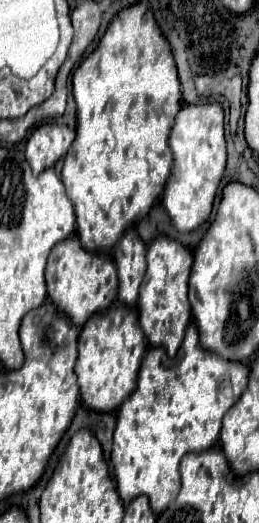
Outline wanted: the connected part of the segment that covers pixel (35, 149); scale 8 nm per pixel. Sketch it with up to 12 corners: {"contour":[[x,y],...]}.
{"contour":[[41,124],[27,138],[35,174],[51,168],[75,140],[65,124]]}

